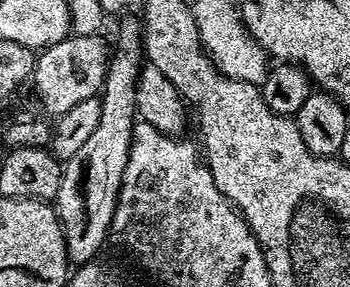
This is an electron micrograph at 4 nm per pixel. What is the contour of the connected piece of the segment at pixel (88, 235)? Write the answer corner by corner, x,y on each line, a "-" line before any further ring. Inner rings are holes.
135,17
125,18
117,30
117,50
109,56
109,68
105,71
105,85
99,95
101,115
95,132
87,136
83,148
75,152
63,166
61,183
55,199
57,219
65,233
65,251
73,264
94,261
110,233
117,197
123,184
123,172
127,168
129,148
137,112
137,78
143,65
142,23

